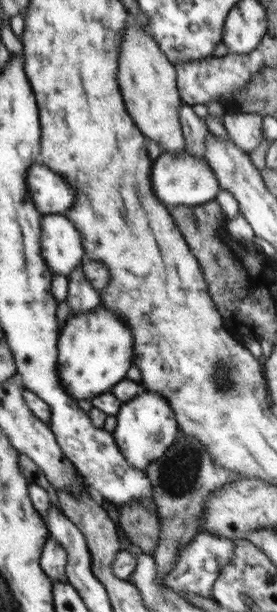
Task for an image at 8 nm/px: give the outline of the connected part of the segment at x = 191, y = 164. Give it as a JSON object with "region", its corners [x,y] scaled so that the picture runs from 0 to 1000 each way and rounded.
{"region":[[[661,245],[661,250],[581,250],[574,258],[552,265],[545,309],[588,335],[617,338],[715,337],[780,327],[798,306],[776,281],[733,260],[704,260]]]}

